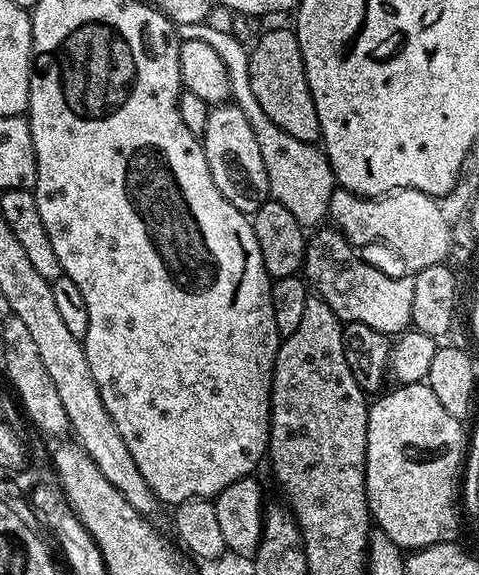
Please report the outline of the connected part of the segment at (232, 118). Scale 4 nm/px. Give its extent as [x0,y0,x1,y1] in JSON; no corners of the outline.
[201,104,271,216]

